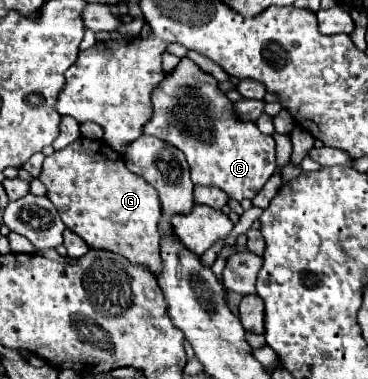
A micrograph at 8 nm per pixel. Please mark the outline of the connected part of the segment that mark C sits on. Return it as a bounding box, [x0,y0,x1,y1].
[143,57,277,201]

